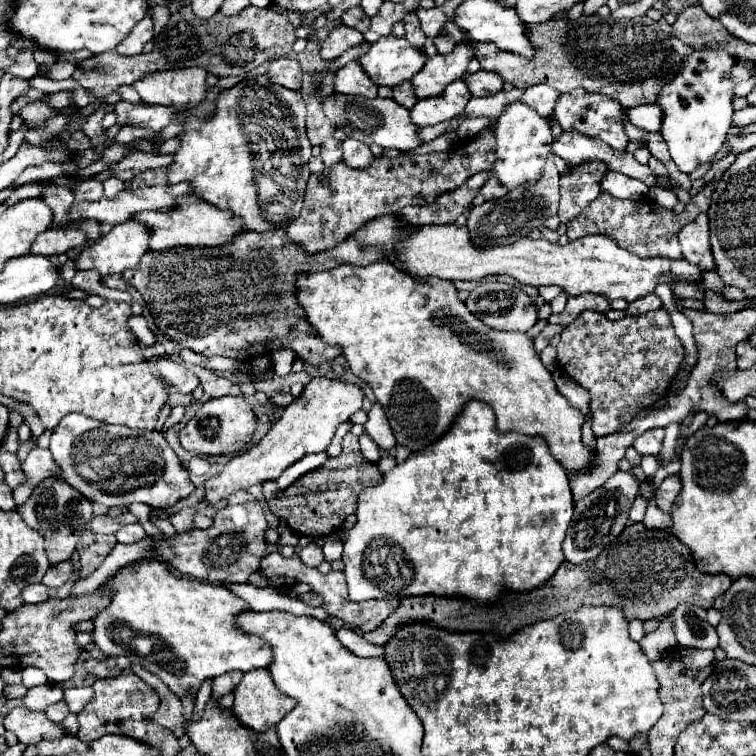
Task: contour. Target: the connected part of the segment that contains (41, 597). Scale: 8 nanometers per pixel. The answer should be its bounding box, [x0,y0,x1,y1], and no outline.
[22,584,48,604]

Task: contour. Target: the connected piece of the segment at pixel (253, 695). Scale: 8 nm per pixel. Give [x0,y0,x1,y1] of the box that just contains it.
[232,670,296,732]

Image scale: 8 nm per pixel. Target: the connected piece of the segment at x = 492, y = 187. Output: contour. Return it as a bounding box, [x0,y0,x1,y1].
[480,178,508,200]

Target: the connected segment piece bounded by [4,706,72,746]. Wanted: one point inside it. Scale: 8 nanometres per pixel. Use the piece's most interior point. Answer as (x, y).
(31, 727)

